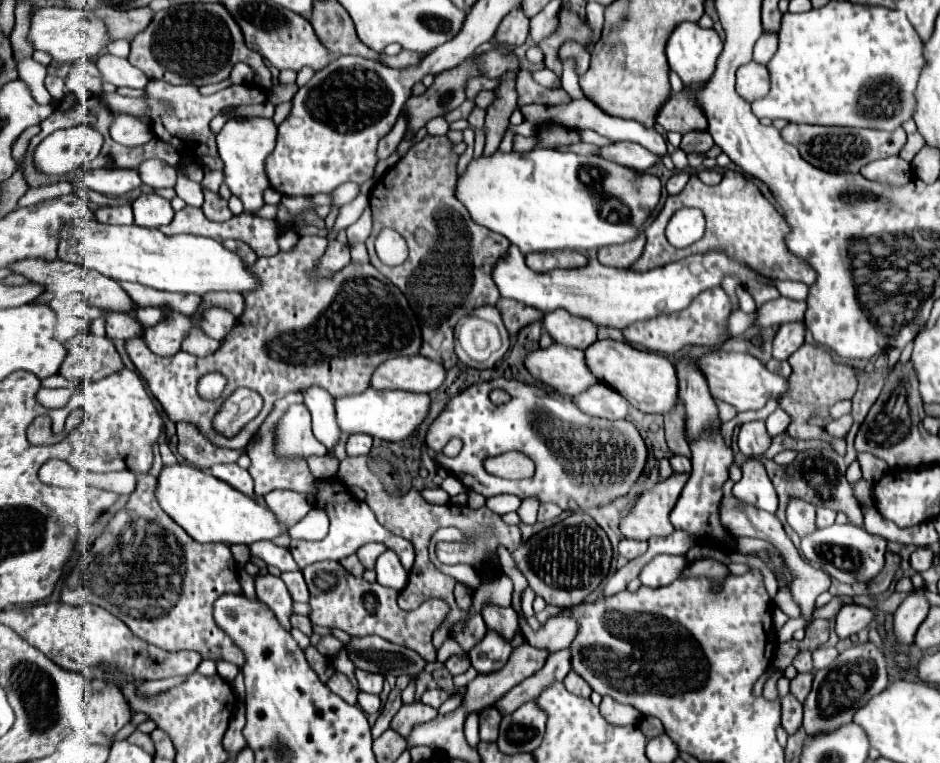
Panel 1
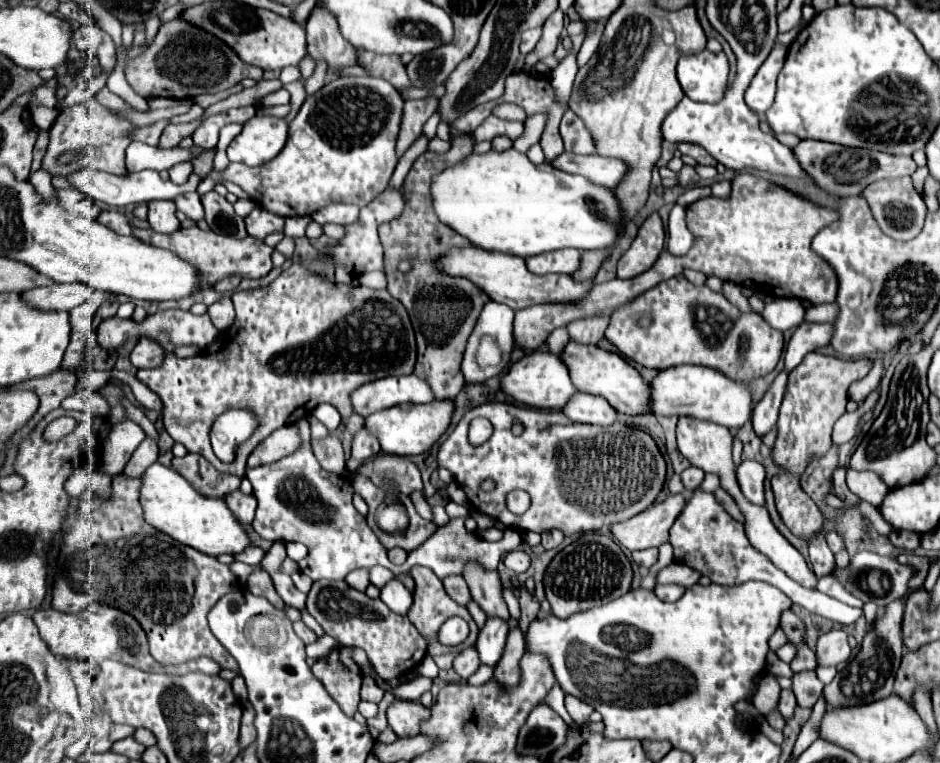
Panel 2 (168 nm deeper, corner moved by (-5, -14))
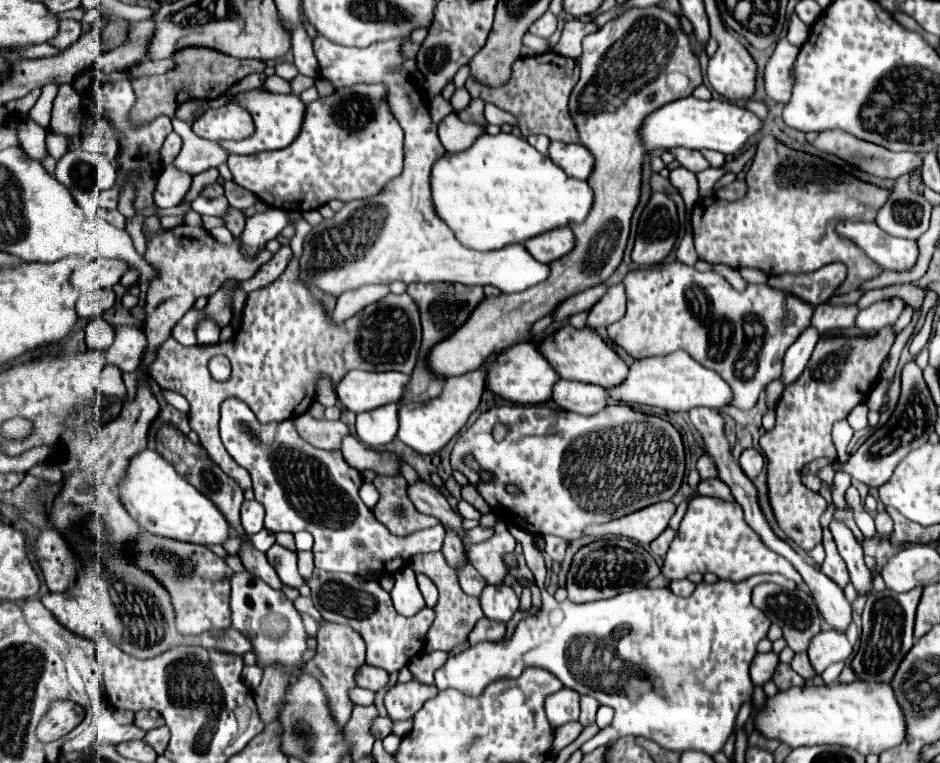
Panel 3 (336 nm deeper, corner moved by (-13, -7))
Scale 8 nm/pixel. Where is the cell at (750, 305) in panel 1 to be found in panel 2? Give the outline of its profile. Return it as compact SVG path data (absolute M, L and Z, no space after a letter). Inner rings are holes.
M725 281L723 283L723 295L735 305L735 307L739 307L741 311L749 311L751 307L749 307L749 301L741 295L741 285L735 285L735 283L731 283L731 281Z

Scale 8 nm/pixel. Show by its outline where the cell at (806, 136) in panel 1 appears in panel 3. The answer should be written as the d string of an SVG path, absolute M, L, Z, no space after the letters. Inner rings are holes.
M823 130L819 132L819 136L811 142L811 146L815 146L817 150L821 152L827 152L827 154L833 154L841 160L845 160L847 164L855 166L855 168L861 168L863 172L871 174L871 176L877 176L877 178L899 178L907 172L913 172L917 168L921 168L921 156L915 154L915 152L891 152L883 146L877 146L877 144L871 144L871 142L863 142L843 130Z

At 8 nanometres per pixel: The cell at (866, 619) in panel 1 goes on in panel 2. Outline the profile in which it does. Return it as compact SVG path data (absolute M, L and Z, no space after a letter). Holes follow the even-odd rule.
M833 629L819 637L817 641L817 667L835 667L849 659L851 647L847 643L847 633L843 629Z

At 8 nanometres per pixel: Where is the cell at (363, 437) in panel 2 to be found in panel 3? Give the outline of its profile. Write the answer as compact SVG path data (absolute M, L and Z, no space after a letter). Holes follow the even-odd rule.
M397 404L357 414L357 438L371 448L389 444L397 434Z

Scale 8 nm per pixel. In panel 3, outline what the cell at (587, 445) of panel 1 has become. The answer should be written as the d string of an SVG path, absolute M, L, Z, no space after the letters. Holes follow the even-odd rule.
M503 404L483 412L471 428L459 434L451 452L451 466L469 478L469 482L491 506L493 514L505 524L517 526L533 536L553 534L571 542L579 538L589 524L603 524L615 518L623 518L649 504L671 500L685 476L685 450L681 434L667 420L635 412L625 404L609 404L605 410L593 416L551 410L547 406ZM499 422L509 428L501 442L493 438L493 428ZM465 456L473 456L481 470L493 472L493 482L483 484L479 474L463 464ZM507 484L521 486L523 496L509 496L505 490Z

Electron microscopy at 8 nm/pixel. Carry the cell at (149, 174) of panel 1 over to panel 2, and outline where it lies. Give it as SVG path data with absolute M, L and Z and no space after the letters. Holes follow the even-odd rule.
M195 191L193 193L183 193L183 195L175 197L175 205L189 219L193 219L193 221L203 219L203 205L201 205L201 199L199 199L199 195Z

